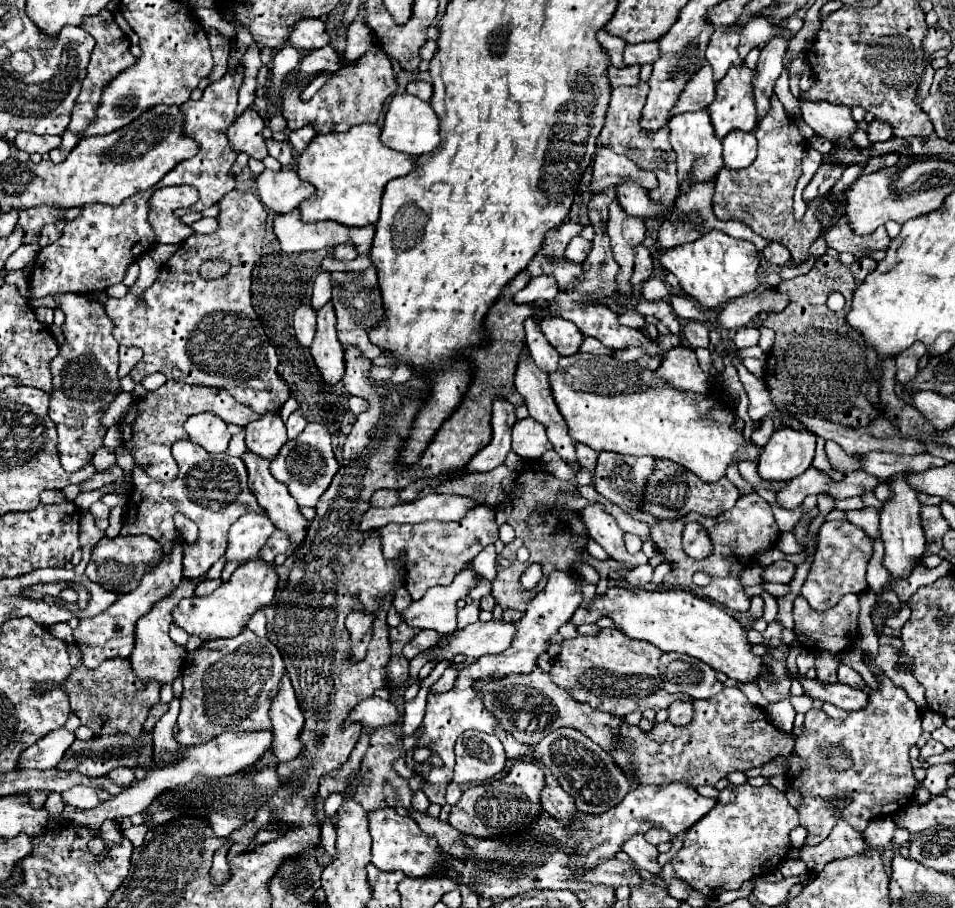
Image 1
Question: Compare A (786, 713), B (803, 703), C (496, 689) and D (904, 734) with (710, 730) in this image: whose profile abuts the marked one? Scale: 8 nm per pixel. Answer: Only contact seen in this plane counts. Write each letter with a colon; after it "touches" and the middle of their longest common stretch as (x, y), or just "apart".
A: touches (773, 723)
B: apart
C: touches (615, 736)
D: touches (793, 748)

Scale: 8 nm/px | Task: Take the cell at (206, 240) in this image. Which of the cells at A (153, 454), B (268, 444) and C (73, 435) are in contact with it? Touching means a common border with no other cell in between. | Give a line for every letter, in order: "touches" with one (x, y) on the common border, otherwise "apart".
A: touches (218, 389)
B: touches (269, 411)
C: touches (113, 327)

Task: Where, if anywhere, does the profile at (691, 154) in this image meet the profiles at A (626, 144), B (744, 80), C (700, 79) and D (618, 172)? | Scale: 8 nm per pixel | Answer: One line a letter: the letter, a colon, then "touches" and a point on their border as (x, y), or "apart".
A: touches (675, 154)
B: touches (712, 124)
C: touches (688, 110)
D: apart

